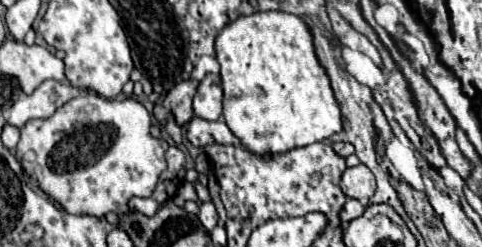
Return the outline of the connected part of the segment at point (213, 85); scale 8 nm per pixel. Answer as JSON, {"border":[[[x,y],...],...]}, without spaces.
{"border":[[[206,75],[194,95],[194,115],[216,121],[222,115],[222,87],[218,75]]]}

